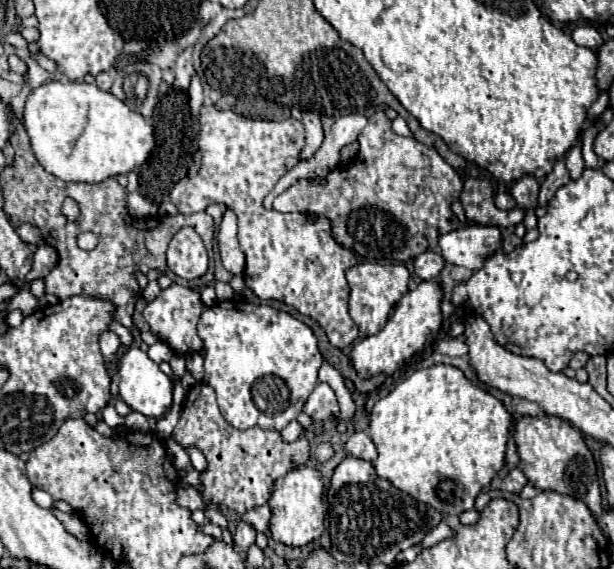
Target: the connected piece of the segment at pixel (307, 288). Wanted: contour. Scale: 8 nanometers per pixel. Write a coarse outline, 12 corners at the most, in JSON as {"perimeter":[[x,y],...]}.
{"perimeter":[[260,95],[201,108],[201,168],[169,198],[237,214],[247,288],[315,318],[333,346],[353,252],[329,218],[263,206],[303,124]]}

